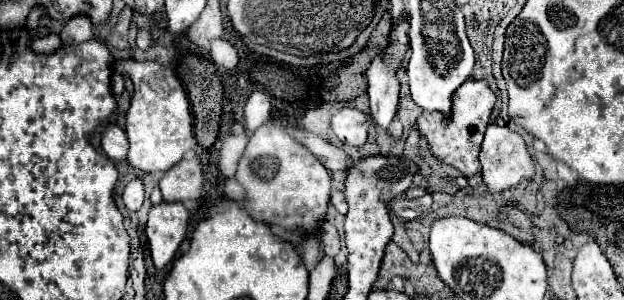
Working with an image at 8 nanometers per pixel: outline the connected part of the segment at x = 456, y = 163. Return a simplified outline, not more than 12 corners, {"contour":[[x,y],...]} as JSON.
{"contour":[[467,80],[451,116],[417,120],[433,158],[479,174],[477,154],[495,106],[485,80]]}

